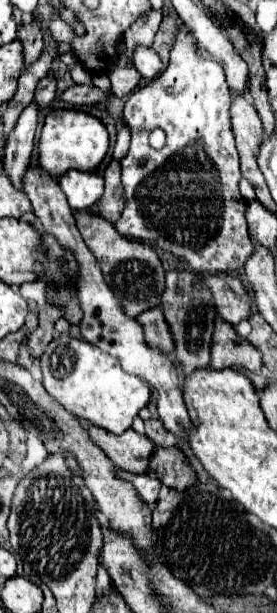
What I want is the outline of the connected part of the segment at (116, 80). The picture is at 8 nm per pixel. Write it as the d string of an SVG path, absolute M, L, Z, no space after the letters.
M117 65L113 69L109 69L109 79L111 79L111 89L113 89L113 95L123 99L127 97L131 91L135 91L135 87L139 85L141 81L141 75L137 73L135 67L131 69L119 69Z

